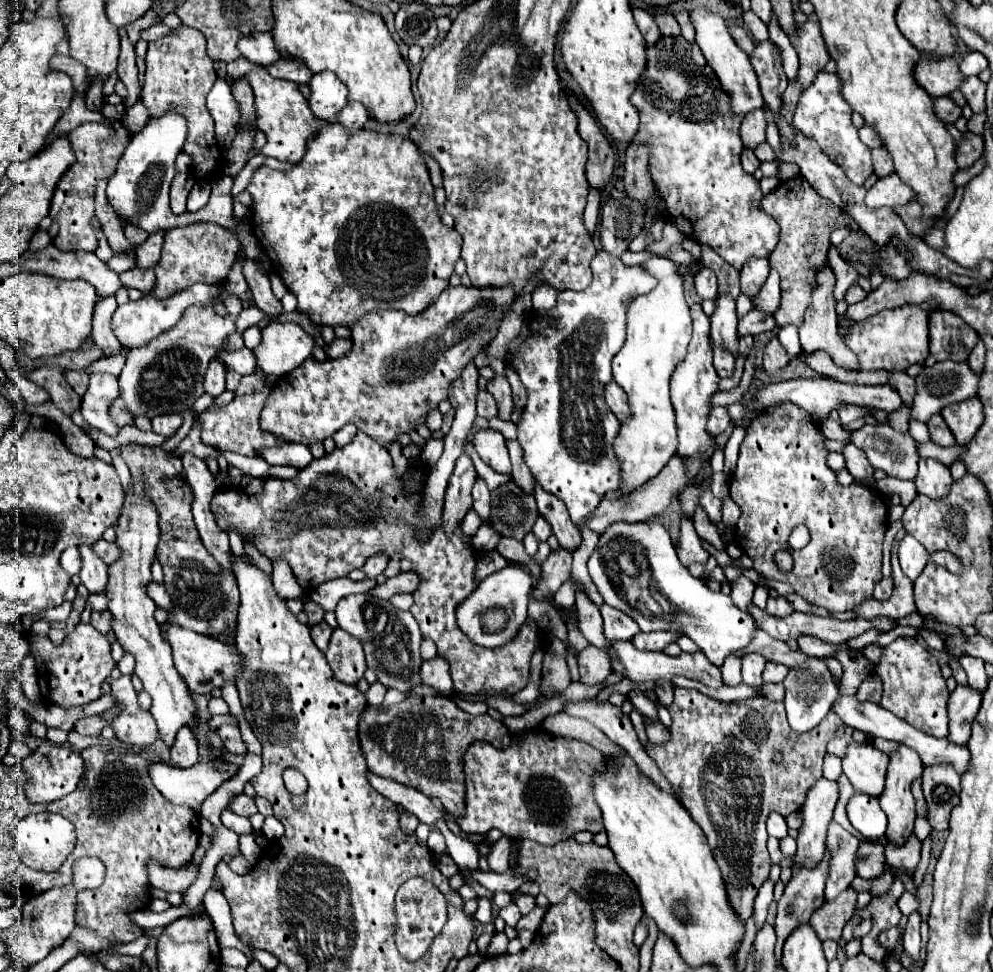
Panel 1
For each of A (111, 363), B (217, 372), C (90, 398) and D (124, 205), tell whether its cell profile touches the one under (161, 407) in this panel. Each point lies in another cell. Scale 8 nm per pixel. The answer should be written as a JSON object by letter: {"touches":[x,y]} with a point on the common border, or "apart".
{"A":{"touches":[123,365]},"B":{"touches":[203,376]},"C":{"touches":[118,385]},"D":"apart"}

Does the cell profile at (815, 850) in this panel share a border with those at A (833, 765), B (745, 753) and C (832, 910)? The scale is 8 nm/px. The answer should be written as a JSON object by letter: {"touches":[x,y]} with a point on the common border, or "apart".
{"A":{"touches":[828,779]},"B":{"touches":[807,792]},"C":"apart"}

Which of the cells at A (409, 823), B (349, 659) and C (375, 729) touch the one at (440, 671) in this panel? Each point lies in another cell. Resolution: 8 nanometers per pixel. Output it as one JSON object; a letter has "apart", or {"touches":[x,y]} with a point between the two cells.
{"A":"apart","B":"apart","C":{"touches":[444,696]}}

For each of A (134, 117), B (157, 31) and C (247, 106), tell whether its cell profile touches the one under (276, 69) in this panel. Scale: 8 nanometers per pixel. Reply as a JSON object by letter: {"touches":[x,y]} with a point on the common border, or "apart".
{"A":"apart","B":"apart","C":"apart"}

